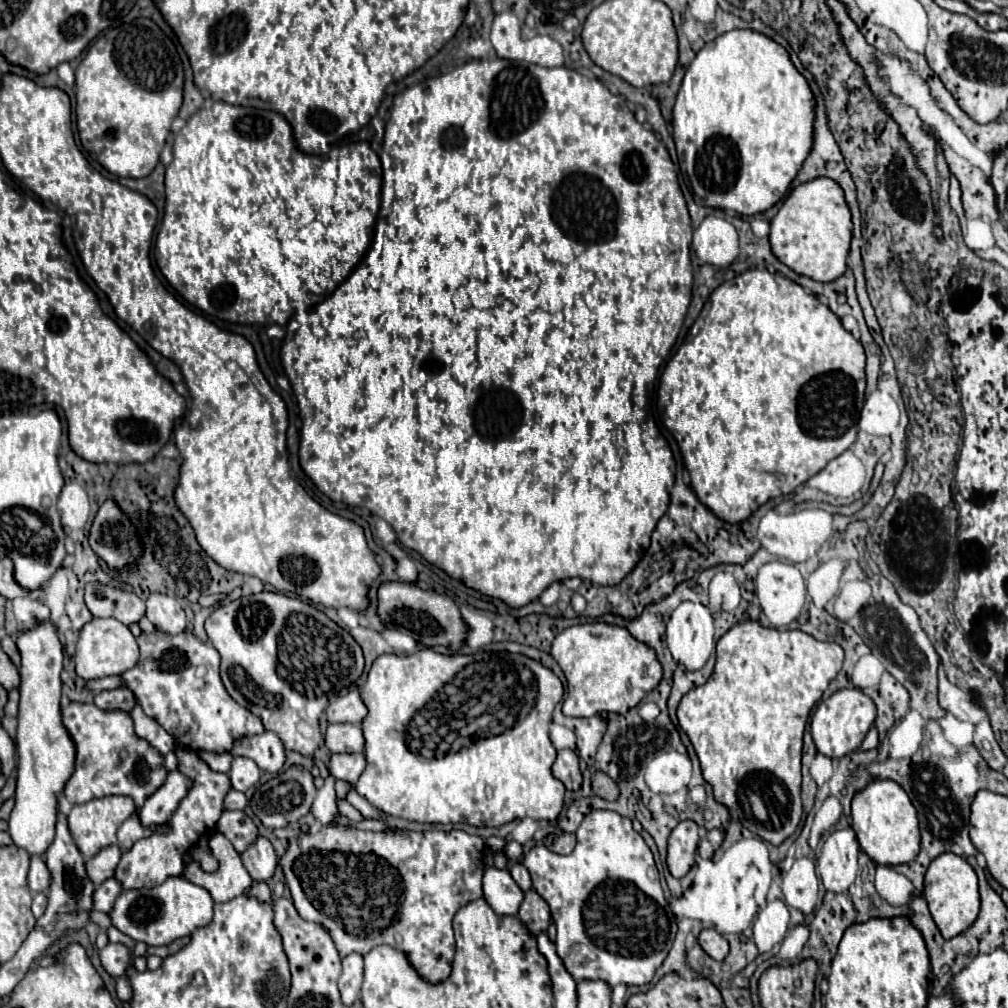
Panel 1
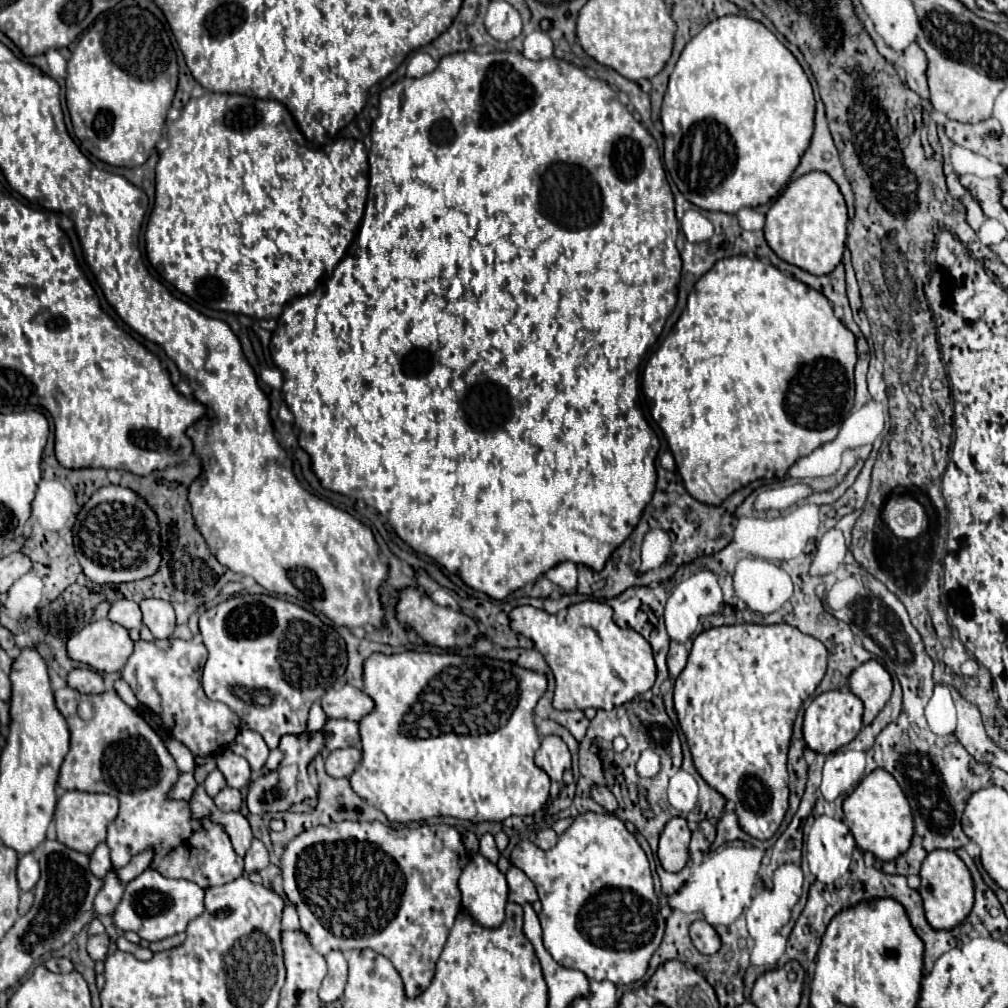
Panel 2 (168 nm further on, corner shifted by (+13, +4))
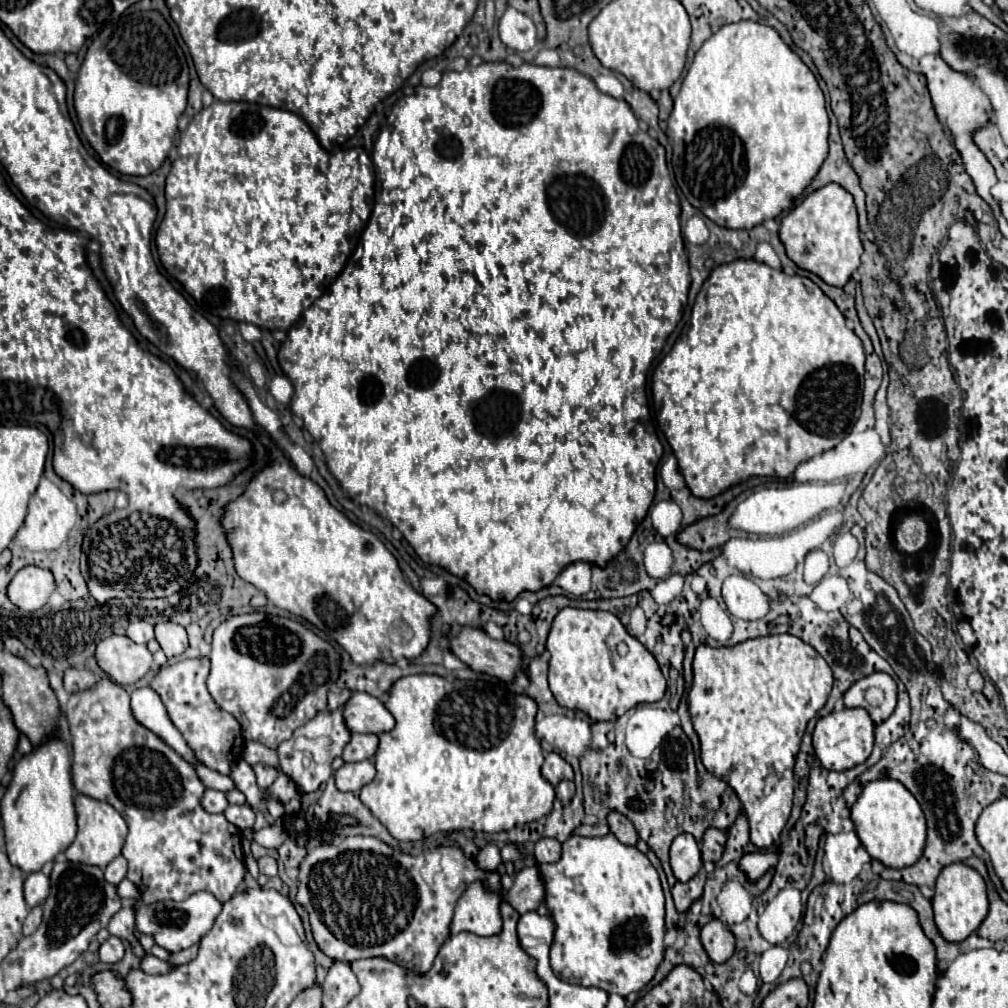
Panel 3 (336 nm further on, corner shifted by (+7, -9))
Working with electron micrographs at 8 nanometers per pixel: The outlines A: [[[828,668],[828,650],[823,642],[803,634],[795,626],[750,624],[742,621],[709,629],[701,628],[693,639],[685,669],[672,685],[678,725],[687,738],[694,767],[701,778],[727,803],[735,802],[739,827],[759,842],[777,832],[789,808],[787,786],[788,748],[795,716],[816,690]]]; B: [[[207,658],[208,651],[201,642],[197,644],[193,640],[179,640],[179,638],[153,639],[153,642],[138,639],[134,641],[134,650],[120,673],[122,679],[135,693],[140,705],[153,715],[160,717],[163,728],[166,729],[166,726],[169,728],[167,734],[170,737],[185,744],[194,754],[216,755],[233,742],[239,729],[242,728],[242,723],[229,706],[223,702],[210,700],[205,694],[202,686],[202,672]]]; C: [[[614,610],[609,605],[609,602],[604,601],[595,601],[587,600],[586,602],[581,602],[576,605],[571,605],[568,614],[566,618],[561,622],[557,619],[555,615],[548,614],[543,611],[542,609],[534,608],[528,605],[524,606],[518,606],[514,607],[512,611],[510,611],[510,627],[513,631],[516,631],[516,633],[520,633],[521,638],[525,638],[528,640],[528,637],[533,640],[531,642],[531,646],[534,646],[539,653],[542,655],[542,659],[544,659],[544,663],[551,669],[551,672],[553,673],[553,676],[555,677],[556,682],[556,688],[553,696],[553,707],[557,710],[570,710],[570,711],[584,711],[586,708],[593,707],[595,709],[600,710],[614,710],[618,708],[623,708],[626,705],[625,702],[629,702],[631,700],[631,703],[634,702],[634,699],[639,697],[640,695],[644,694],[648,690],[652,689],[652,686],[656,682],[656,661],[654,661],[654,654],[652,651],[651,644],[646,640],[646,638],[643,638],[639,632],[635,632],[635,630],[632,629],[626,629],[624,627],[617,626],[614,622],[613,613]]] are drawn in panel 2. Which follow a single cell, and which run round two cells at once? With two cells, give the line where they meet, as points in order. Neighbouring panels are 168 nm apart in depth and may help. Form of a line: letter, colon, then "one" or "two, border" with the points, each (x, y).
A: one
B: one
C: one

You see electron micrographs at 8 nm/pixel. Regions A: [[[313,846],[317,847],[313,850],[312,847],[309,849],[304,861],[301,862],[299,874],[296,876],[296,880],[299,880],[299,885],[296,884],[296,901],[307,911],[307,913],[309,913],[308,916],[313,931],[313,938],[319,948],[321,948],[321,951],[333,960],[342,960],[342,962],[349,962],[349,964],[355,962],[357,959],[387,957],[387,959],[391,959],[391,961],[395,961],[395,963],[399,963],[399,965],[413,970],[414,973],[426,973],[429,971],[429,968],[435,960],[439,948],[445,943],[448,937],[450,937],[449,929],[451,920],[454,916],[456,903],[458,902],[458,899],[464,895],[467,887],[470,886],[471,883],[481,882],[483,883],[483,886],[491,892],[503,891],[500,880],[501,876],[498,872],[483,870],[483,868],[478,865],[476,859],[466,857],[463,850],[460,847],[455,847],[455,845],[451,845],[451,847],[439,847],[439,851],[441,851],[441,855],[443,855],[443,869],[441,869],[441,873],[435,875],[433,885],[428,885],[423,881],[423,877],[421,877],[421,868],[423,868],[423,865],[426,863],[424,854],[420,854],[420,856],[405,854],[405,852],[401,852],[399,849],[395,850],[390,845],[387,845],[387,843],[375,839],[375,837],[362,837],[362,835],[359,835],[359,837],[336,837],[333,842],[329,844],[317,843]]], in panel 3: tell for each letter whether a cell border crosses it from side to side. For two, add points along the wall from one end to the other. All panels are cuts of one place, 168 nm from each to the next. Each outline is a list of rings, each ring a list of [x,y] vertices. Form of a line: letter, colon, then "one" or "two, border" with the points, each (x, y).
A: one

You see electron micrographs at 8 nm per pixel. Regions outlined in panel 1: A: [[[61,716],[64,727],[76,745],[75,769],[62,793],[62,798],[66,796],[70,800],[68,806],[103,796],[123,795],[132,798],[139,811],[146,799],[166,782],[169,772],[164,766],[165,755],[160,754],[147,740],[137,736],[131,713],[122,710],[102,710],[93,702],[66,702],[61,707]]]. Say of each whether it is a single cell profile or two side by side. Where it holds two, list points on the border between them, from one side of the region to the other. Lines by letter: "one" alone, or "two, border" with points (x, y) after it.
A: one

